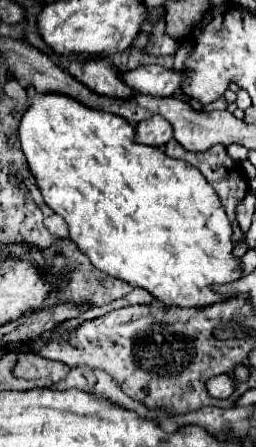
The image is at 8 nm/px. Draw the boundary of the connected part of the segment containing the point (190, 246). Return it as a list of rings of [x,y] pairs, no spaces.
[[[26,87],[26,95],[28,95],[28,107],[22,113],[22,121],[20,121],[20,143],[22,143],[22,151],[26,155],[30,173],[36,179],[36,185],[46,201],[46,205],[62,215],[68,223],[70,229],[70,239],[78,245],[78,249],[82,249],[92,265],[96,265],[96,269],[122,279],[130,285],[138,285],[144,287],[146,291],[150,291],[160,303],[164,305],[178,305],[178,307],[202,307],[202,305],[212,305],[216,301],[222,301],[220,295],[216,295],[210,287],[212,283],[230,283],[234,279],[240,277],[240,267],[238,267],[238,259],[232,257],[232,225],[224,213],[224,207],[218,199],[218,195],[214,193],[214,189],[208,185],[206,177],[190,163],[182,161],[182,159],[170,159],[162,149],[152,147],[152,145],[142,145],[136,143],[134,137],[134,127],[128,125],[128,121],[124,121],[122,117],[116,117],[114,113],[104,113],[92,107],[86,107],[84,103],[76,101],[74,97],[68,97],[64,93],[38,93],[32,87]]]

